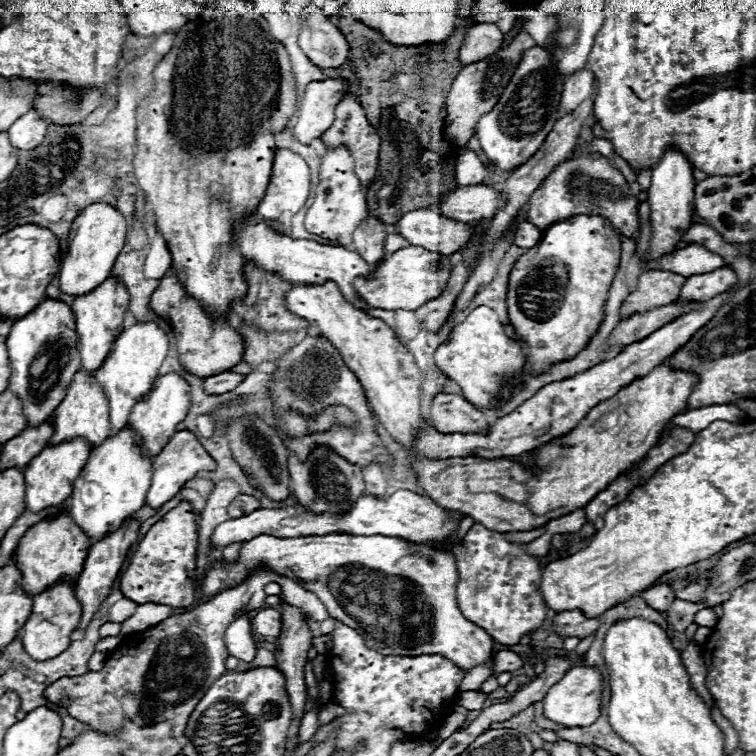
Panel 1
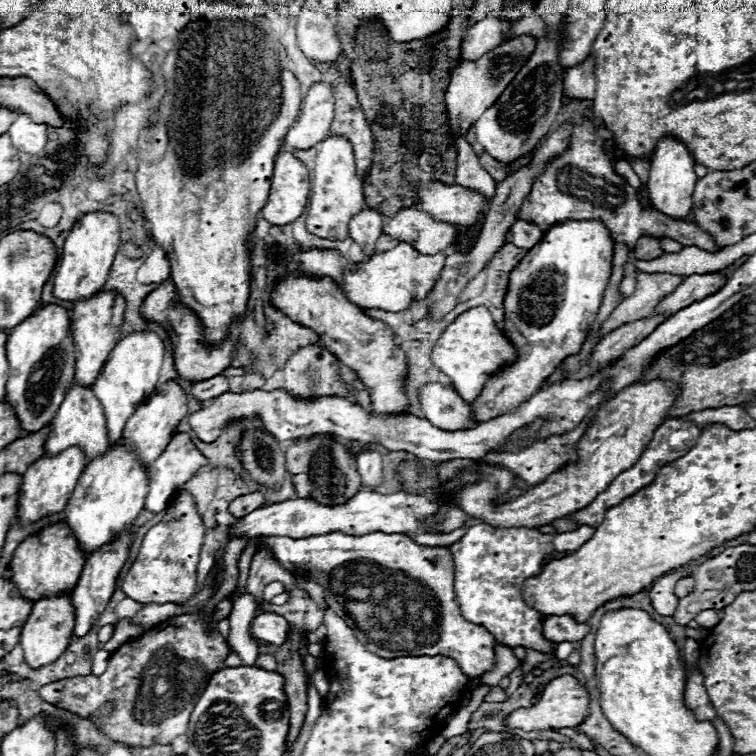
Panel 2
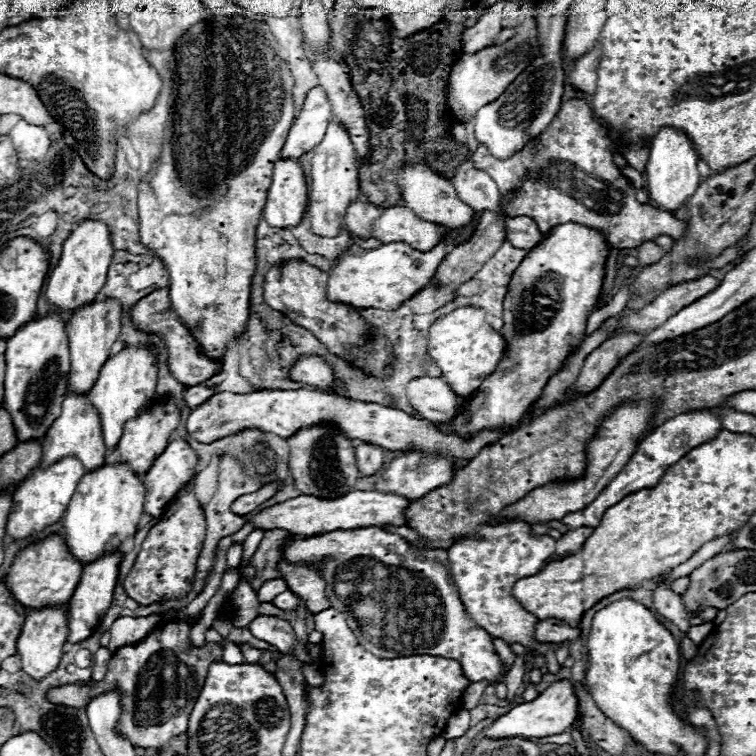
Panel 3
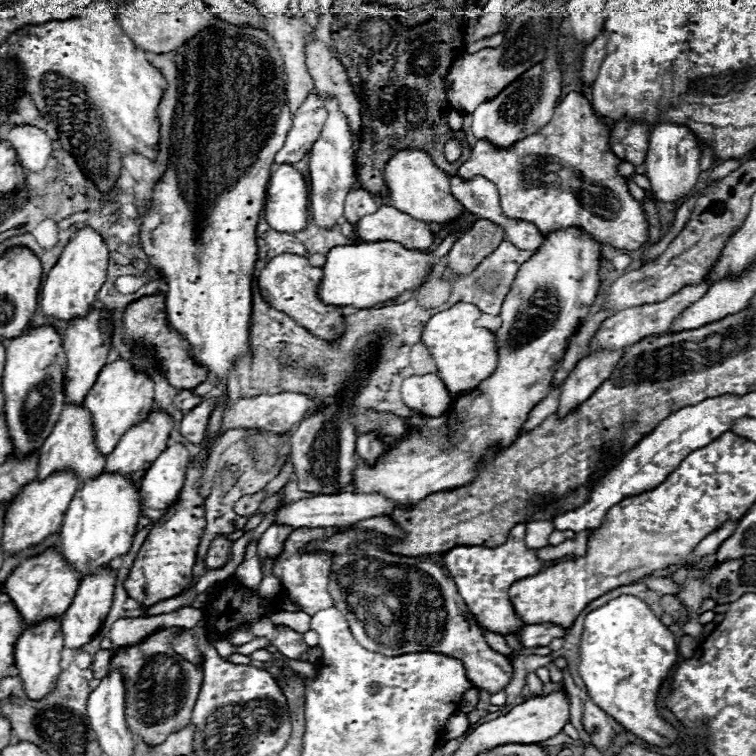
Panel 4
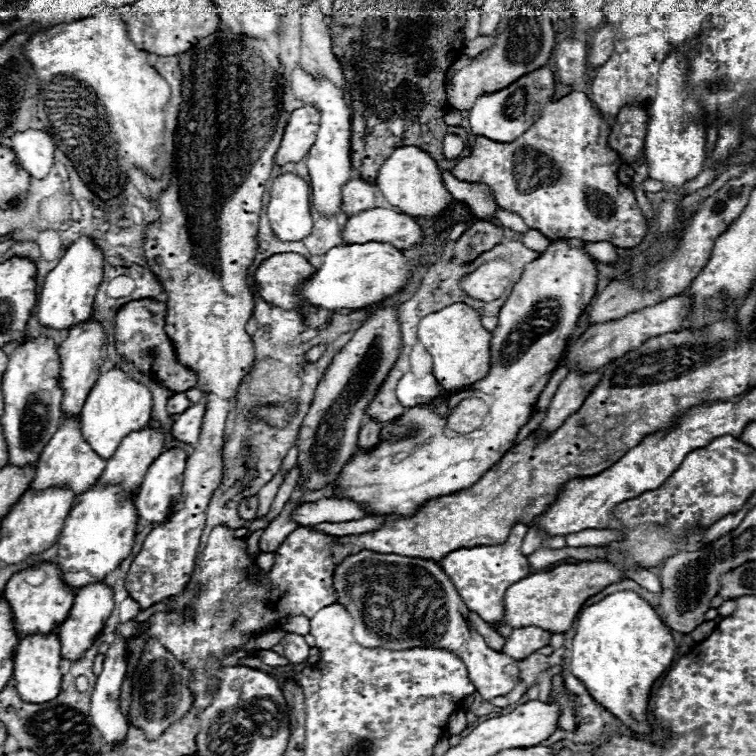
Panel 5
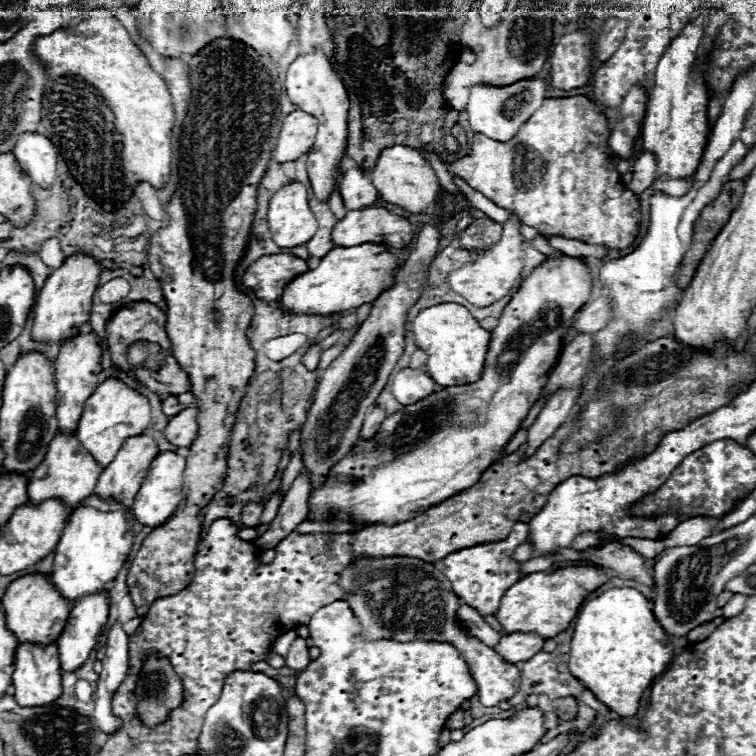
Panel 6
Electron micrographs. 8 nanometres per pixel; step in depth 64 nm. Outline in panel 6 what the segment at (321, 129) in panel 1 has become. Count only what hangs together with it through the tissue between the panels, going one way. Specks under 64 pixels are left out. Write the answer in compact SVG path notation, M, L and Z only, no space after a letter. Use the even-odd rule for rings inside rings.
M302 110L290 112L284 118L272 158L278 164L298 160L298 156L306 154L312 148L316 130L318 130L318 120L314 120L314 116L310 116L308 112L302 112Z

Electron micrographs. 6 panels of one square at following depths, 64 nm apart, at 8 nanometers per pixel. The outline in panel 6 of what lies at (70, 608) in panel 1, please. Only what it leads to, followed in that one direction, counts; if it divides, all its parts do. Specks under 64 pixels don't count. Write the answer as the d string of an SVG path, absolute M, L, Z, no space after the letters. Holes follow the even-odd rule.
M56 642L50 646L20 644L14 656L14 674L12 674L12 694L20 706L42 706L54 702L62 694L62 674L58 660Z

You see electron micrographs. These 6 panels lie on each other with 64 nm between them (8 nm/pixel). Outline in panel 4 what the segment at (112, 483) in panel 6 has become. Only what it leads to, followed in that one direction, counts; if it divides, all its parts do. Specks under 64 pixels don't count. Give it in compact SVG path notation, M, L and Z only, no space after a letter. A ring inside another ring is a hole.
M160 410L150 412L150 416L146 420L142 420L142 424L136 424L134 428L128 428L126 434L120 438L120 442L116 444L114 452L110 456L106 456L106 472L126 474L134 482L142 480L142 476L146 474L146 468L150 468L150 464L166 450L172 426L174 426L174 420L172 420L170 414L160 412Z

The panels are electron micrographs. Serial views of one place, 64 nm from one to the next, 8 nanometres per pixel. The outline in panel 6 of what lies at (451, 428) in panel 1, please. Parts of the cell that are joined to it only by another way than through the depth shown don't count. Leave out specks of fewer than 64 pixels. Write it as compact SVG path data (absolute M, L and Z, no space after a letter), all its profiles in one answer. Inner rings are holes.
M404 368L402 372L398 372L394 376L392 394L400 404L410 406L410 404L416 404L418 400L434 394L436 388L438 388L436 382L426 372Z

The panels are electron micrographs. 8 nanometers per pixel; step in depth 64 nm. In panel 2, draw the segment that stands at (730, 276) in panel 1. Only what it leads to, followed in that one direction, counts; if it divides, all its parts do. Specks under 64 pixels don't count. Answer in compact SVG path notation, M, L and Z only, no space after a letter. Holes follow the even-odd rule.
M712 272L706 276L686 276L684 282L670 294L666 296L650 316L654 314L672 314L678 312L682 308L686 308L686 304L692 304L694 300L702 300L702 296L710 296L714 292L718 292L718 288L722 288L726 284L726 276L722 276L720 272Z

